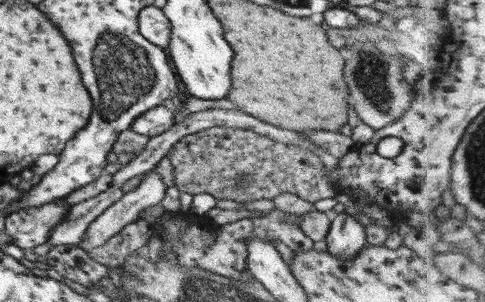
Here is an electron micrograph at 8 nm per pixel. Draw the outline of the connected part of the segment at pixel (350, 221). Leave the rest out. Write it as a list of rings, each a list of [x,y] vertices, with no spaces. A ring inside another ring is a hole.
[[[345,212],[332,215],[326,241],[333,257],[353,259],[367,245],[365,238],[365,227],[355,217]]]

